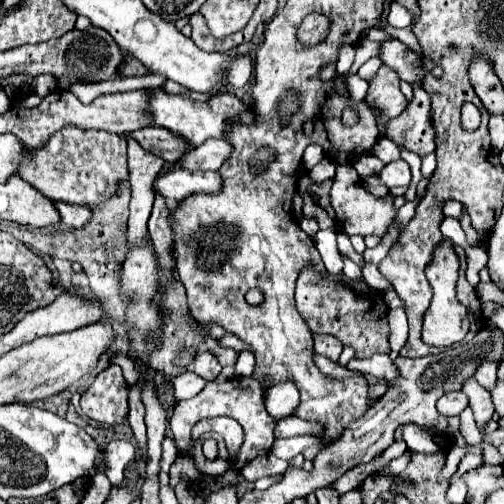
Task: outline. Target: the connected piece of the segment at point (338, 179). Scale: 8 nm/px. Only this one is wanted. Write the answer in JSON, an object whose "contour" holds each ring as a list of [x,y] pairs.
{"contour":[[[339,164],[333,186],[329,190],[329,202],[331,208],[337,214],[337,222],[341,232],[353,236],[367,236],[367,234],[377,234],[377,236],[385,236],[389,226],[395,222],[395,208],[393,208],[393,198],[385,196],[385,198],[375,198],[373,194],[369,194],[359,180],[359,174],[355,172],[355,168],[351,164]]]}

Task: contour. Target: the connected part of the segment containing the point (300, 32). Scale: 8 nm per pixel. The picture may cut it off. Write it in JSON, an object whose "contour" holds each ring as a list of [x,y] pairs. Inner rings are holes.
{"contour":[[[317,12],[309,14],[309,16],[303,18],[303,22],[297,28],[297,40],[303,46],[311,48],[311,46],[315,46],[315,44],[319,44],[319,42],[323,42],[327,38],[329,26],[331,26],[331,20],[327,16],[317,14]]]}

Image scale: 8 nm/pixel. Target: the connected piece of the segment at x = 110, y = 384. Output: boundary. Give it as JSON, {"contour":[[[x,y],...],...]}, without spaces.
{"contour":[[[111,364],[81,396],[81,410],[87,418],[105,426],[127,424],[127,392],[129,386],[121,374],[121,368]]]}

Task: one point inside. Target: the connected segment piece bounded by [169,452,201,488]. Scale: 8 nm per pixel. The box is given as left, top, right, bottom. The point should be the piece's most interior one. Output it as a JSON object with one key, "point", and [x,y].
{"point":[184,466]}

